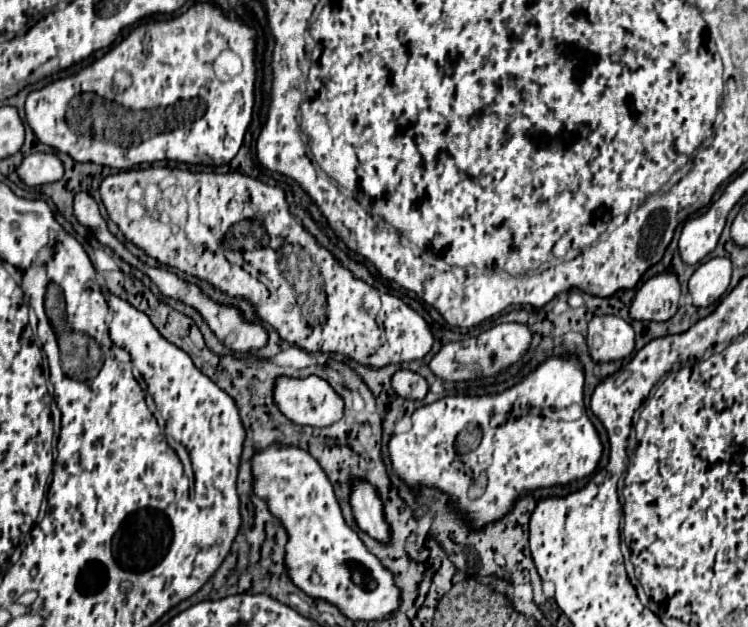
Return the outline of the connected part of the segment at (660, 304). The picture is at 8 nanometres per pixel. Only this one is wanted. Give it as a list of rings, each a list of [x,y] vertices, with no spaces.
[[[672,270],[648,278],[634,294],[630,306],[632,320],[664,322],[672,318],[680,302],[680,282]]]

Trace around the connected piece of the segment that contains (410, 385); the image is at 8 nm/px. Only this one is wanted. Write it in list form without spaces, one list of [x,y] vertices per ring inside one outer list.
[[[398,370],[392,376],[392,388],[398,396],[402,398],[410,398],[410,400],[422,400],[428,392],[428,382],[412,372],[412,370]]]

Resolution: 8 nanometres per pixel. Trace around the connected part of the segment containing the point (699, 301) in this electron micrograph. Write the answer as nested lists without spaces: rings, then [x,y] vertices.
[[[710,258],[700,264],[688,282],[694,306],[708,306],[720,300],[730,284],[732,264],[730,258]]]

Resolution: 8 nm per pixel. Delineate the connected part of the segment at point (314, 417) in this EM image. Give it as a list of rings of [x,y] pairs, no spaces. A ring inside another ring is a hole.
[[[310,374],[306,378],[278,376],[274,382],[274,402],[278,410],[296,424],[306,426],[332,426],[344,416],[344,398],[330,386],[328,380]]]

